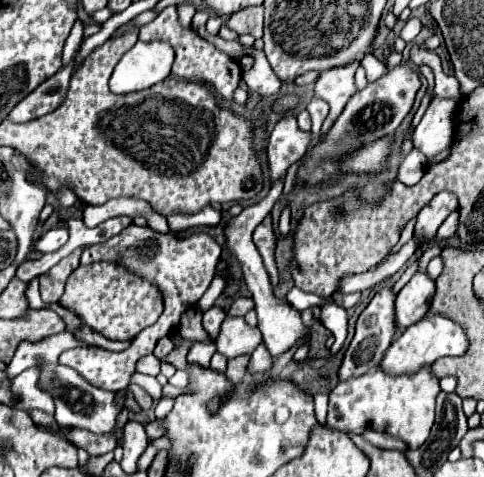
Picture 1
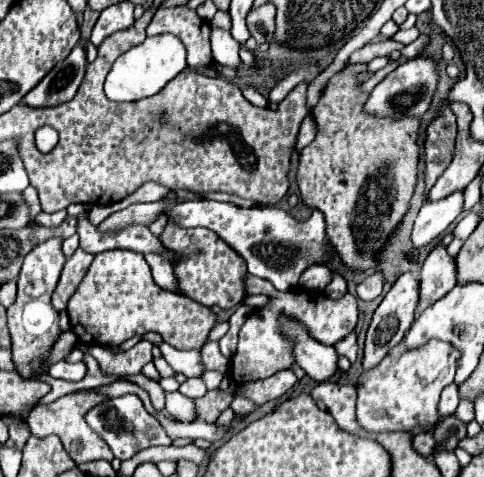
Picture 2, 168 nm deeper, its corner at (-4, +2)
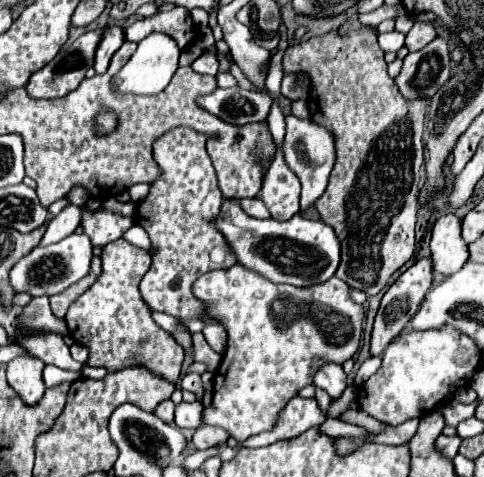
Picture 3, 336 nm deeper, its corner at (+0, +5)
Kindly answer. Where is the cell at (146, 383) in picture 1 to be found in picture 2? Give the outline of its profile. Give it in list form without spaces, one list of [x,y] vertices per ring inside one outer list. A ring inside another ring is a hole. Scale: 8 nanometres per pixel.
[[[166,392],[166,408],[168,408],[168,414],[178,418],[180,422],[194,420],[194,404],[190,398],[182,396],[180,392]]]

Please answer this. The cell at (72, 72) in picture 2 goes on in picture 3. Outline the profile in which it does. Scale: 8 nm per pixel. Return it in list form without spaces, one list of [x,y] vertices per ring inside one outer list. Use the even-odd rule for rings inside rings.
[[[98,27],[94,31],[88,31],[84,35],[80,35],[74,43],[70,43],[68,47],[64,47],[46,67],[42,67],[40,71],[36,71],[28,85],[26,85],[26,91],[30,97],[34,99],[52,99],[52,97],[64,97],[66,93],[74,91],[80,81],[84,79],[86,71],[94,65],[94,53],[96,53],[96,45],[100,43],[100,37],[104,37],[108,27]]]

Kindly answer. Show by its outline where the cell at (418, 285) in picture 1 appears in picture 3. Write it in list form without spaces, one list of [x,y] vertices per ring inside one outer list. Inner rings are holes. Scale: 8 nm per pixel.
[[[454,213],[442,215],[432,229],[432,263],[434,277],[446,279],[468,261],[468,243],[462,239],[462,219]]]

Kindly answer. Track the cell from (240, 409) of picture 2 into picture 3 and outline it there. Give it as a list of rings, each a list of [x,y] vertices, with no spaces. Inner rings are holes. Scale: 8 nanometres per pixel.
[[[236,263],[230,269],[216,269],[212,273],[204,273],[204,277],[198,277],[192,293],[200,299],[206,313],[220,321],[228,333],[228,347],[222,367],[214,373],[214,401],[212,407],[204,411],[204,419],[208,425],[226,429],[240,443],[250,435],[270,431],[276,425],[280,411],[300,393],[302,387],[312,385],[312,377],[322,365],[342,365],[352,359],[360,347],[364,309],[352,301],[348,285],[344,285],[338,277],[332,277],[324,285],[298,289],[292,285],[276,285]]]

